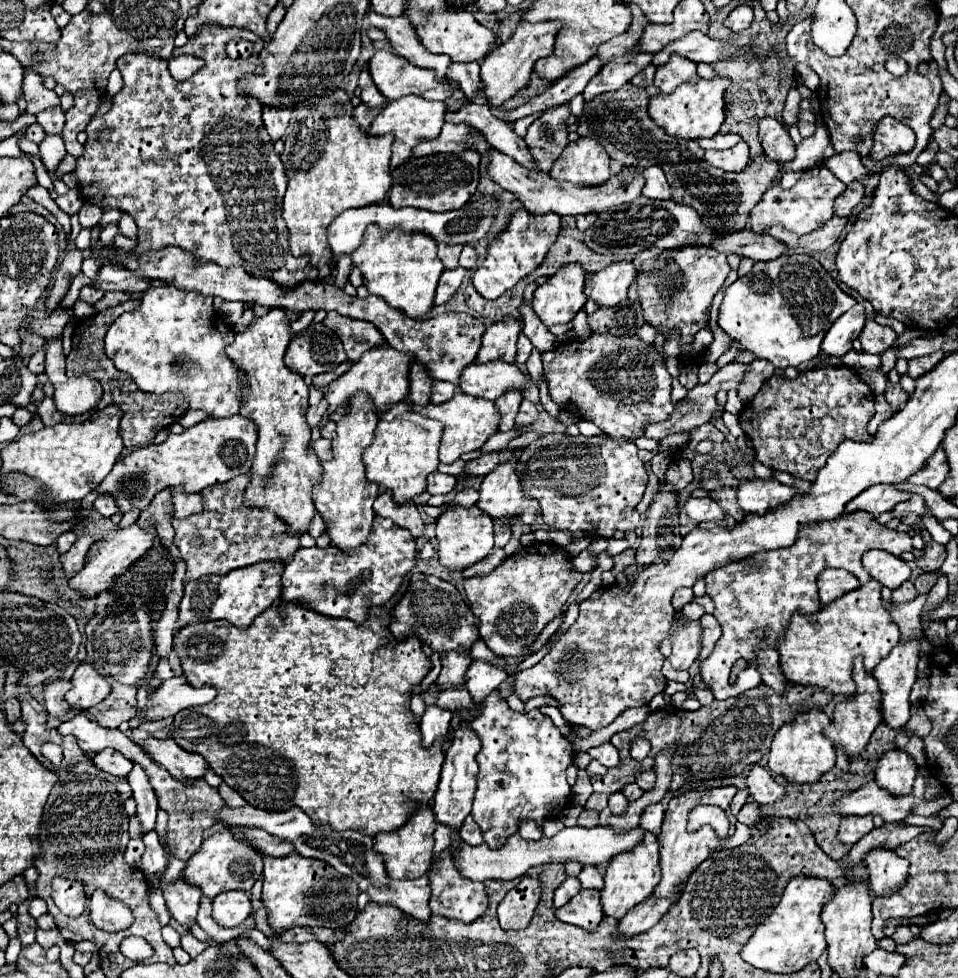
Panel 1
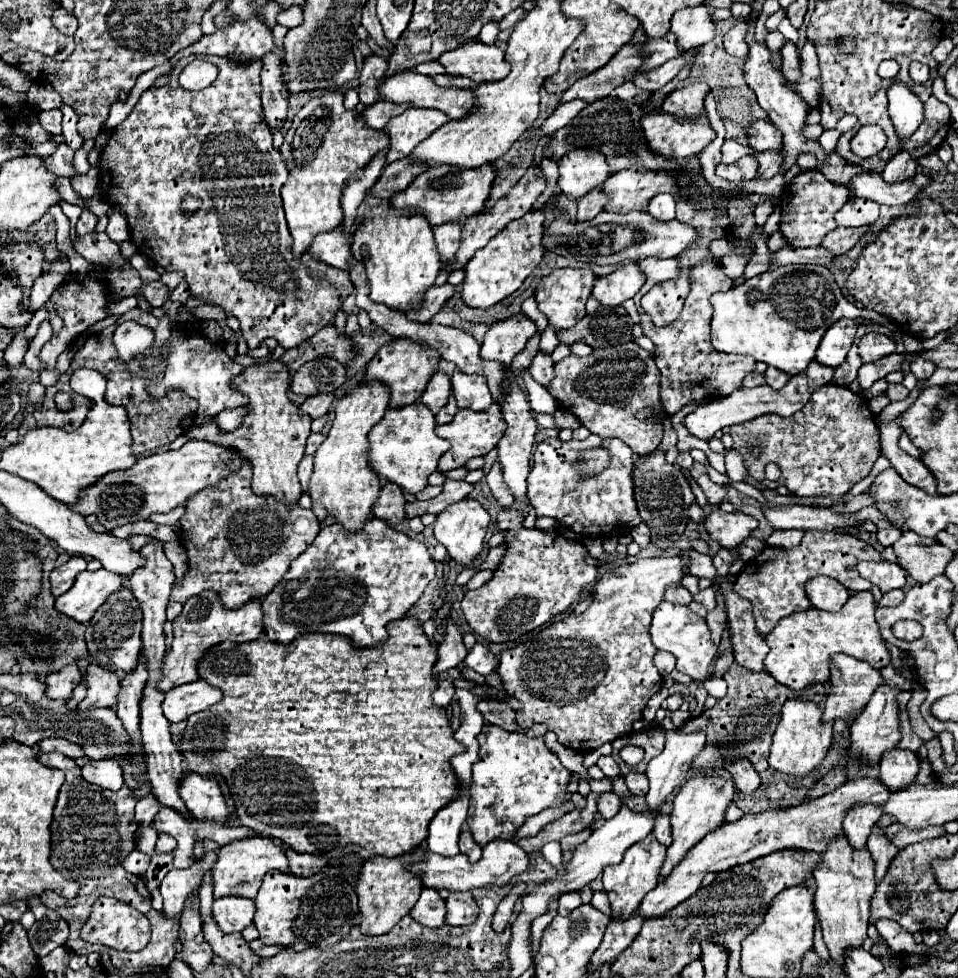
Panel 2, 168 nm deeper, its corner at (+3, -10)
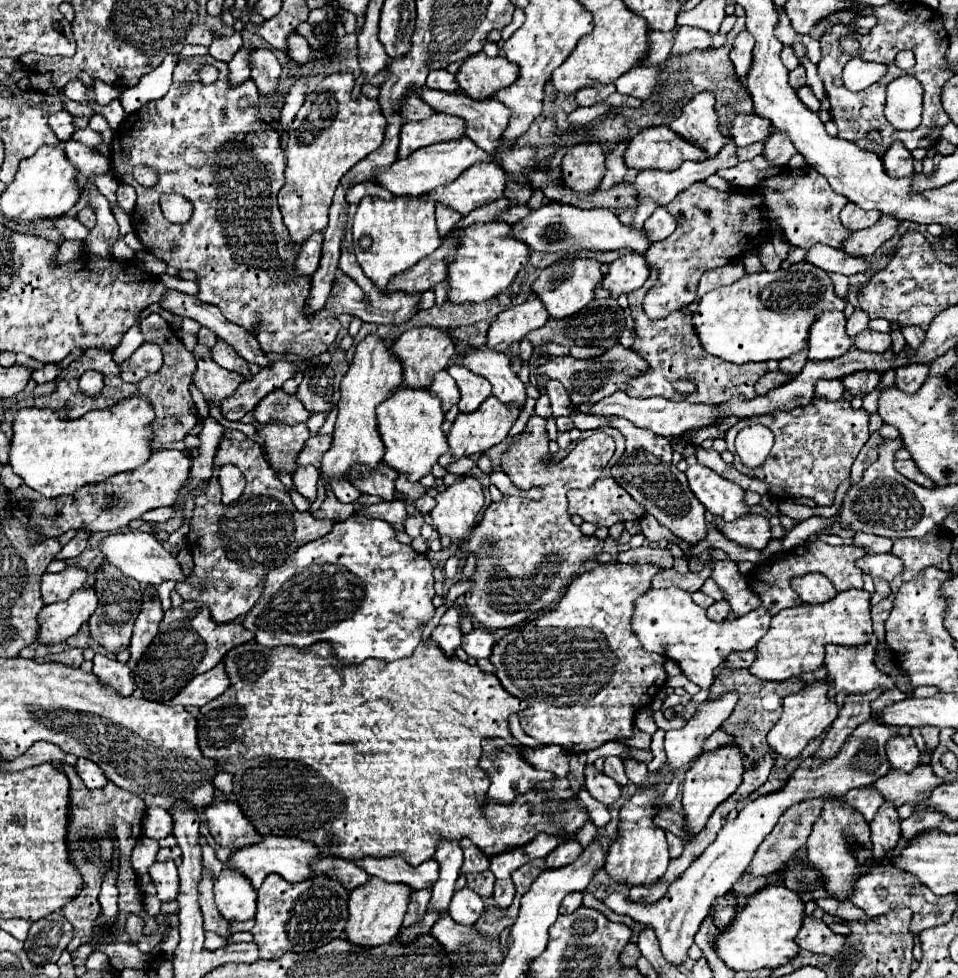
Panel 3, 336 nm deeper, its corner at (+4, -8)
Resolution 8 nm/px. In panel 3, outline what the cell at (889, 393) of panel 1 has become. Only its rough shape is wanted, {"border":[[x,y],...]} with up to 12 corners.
{"border":[[928,365],[898,367],[894,383],[902,393],[916,393]]}

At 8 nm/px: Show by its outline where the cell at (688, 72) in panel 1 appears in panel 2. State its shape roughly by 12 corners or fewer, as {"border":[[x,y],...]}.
{"border":[[691,83],[667,95],[663,111],[695,119],[705,111],[707,83]]}

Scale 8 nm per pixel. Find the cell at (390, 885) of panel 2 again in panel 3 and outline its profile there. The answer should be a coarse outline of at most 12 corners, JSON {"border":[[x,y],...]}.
{"border":[[378,877],[350,893],[346,939],[398,935],[412,889]]}

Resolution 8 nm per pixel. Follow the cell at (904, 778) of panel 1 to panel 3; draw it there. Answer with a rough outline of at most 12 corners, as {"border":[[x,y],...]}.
{"border":[[892,737],[886,755],[892,769],[910,773],[920,765],[912,737]]}

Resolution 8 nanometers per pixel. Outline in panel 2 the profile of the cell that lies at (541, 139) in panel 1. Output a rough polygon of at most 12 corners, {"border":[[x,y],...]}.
{"border":[[537,167],[491,211],[463,223],[455,267],[463,269],[509,221],[523,217],[545,189]]}

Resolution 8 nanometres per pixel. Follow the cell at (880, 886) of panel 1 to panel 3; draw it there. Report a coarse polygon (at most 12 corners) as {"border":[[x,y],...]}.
{"border":[[882,805],[870,823],[872,855],[882,861],[900,839],[894,805]]}

